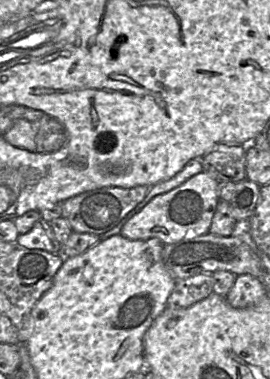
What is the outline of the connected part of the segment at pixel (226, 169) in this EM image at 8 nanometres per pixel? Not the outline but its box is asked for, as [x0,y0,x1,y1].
[202,144,246,182]

